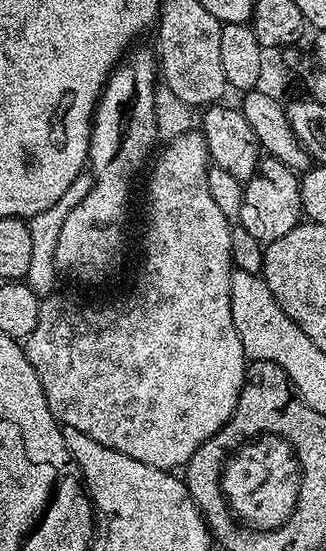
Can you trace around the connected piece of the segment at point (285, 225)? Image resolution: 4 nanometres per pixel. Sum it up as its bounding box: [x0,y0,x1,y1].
[238,158,302,245]

